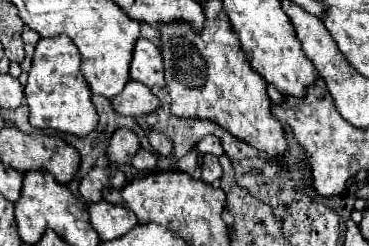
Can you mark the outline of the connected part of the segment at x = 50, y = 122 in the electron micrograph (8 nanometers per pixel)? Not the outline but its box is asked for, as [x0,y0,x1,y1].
[24,35,98,137]

